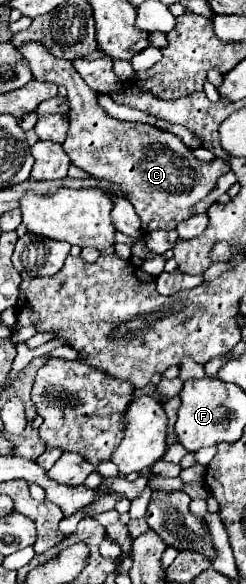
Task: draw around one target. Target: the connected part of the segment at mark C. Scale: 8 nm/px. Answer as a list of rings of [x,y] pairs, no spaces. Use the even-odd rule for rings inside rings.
[[[24,43],[18,51],[28,61],[36,79],[64,85],[70,95],[70,131],[62,145],[70,157],[70,163],[96,179],[116,183],[116,187],[128,195],[128,201],[142,221],[144,233],[174,229],[180,221],[192,217],[192,207],[216,189],[218,177],[230,171],[230,163],[226,159],[216,157],[212,161],[200,161],[192,157],[182,139],[172,133],[164,133],[144,123],[120,121],[104,113],[96,101],[96,93],[84,83],[72,63],[66,59],[56,59],[42,43]]]

